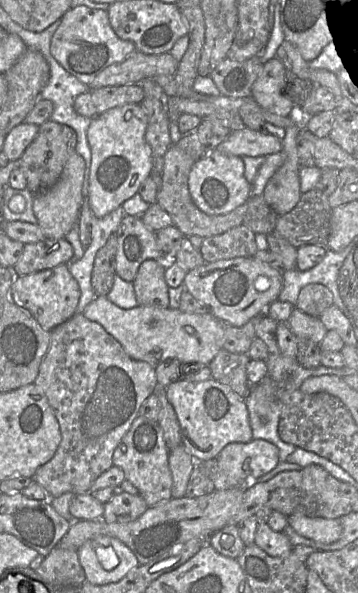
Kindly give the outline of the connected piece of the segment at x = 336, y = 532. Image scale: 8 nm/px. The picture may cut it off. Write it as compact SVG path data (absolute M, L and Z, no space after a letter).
M299 513L291 514L287 518L288 526L296 533L321 543L334 543L342 533L339 518L309 517Z

